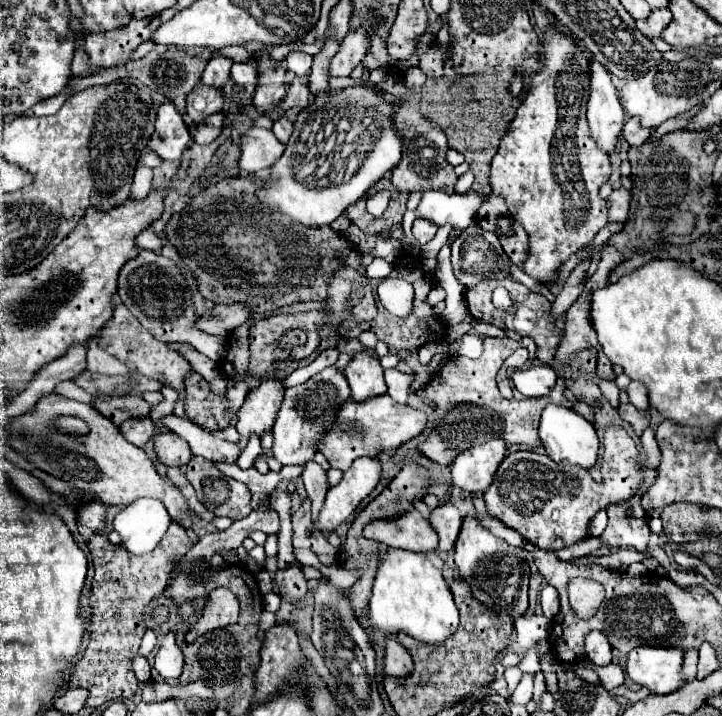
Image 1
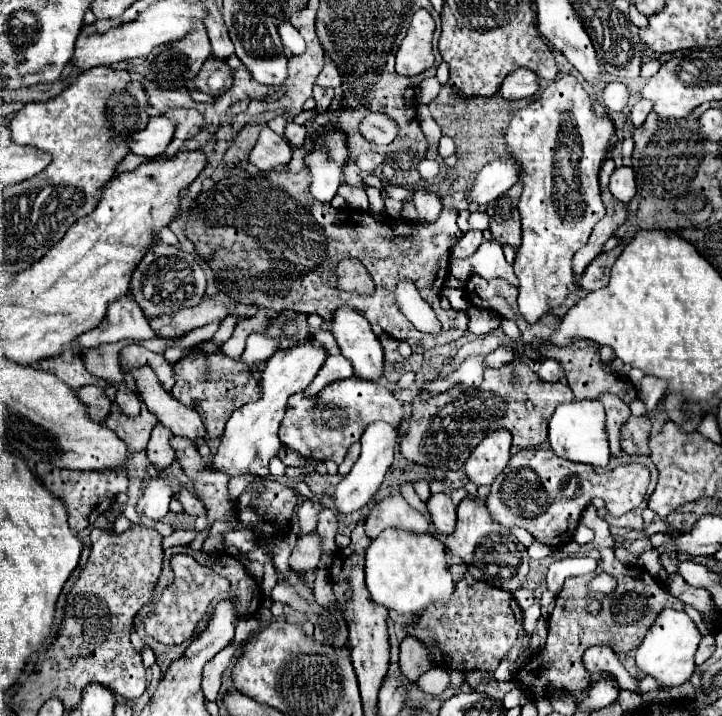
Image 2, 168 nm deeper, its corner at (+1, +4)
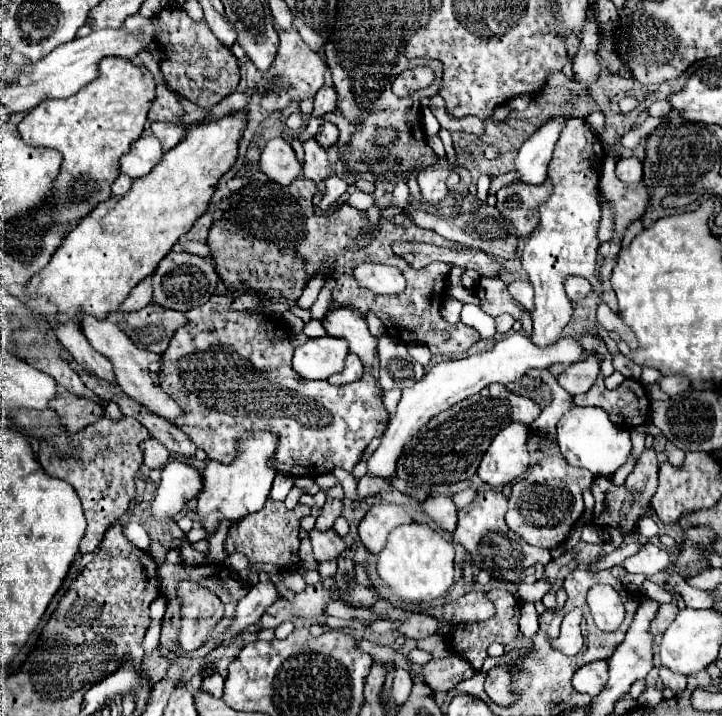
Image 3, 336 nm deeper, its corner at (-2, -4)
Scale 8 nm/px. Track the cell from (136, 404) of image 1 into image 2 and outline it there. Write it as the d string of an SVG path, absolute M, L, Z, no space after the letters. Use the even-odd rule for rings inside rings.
M88 385L88 387L82 387L76 395L78 395L82 401L86 401L86 407L88 407L88 411L90 411L90 415L92 415L94 421L100 421L100 423L106 421L106 417L110 415L112 401L108 399L108 395L104 393L102 387L92 387L92 385Z

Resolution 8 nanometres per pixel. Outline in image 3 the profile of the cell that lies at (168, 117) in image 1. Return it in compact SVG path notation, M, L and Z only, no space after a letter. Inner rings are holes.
M145 135L137 139L131 145L131 149L119 159L119 171L129 175L131 179L143 177L151 173L151 169L159 163L161 155L163 155L163 149L159 139L155 139L153 135Z

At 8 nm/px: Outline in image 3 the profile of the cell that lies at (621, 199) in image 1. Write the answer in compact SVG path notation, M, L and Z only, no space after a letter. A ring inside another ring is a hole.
M637 157L617 161L617 177L625 183L637 183L643 177L643 163Z

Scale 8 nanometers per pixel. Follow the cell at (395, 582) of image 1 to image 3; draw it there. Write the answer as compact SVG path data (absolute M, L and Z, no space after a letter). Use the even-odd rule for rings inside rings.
M409 523L409 525L401 525L389 533L387 545L379 553L377 573L383 579L383 583L389 587L389 591L393 595L397 595L401 601L405 601L405 603L435 603L453 585L453 559L455 559L455 549L453 549L451 541L443 539L437 531L433 531L425 523Z

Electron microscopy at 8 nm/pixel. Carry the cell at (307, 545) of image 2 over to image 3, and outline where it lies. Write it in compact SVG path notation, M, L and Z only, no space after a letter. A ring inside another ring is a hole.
M313 529L309 533L309 537L311 537L311 543L313 543L313 555L319 563L335 559L347 549L347 543L343 541L343 537L339 537L333 529L329 529L329 531Z

